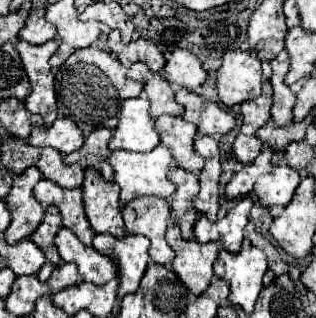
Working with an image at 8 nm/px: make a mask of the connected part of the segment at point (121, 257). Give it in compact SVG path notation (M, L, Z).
M102 233L94 237L92 247L98 253L114 259L118 267L118 281L120 281L118 297L138 291L140 279L148 265L150 241L146 241L146 237L126 235L122 239L116 239L116 237L110 237L108 233Z

